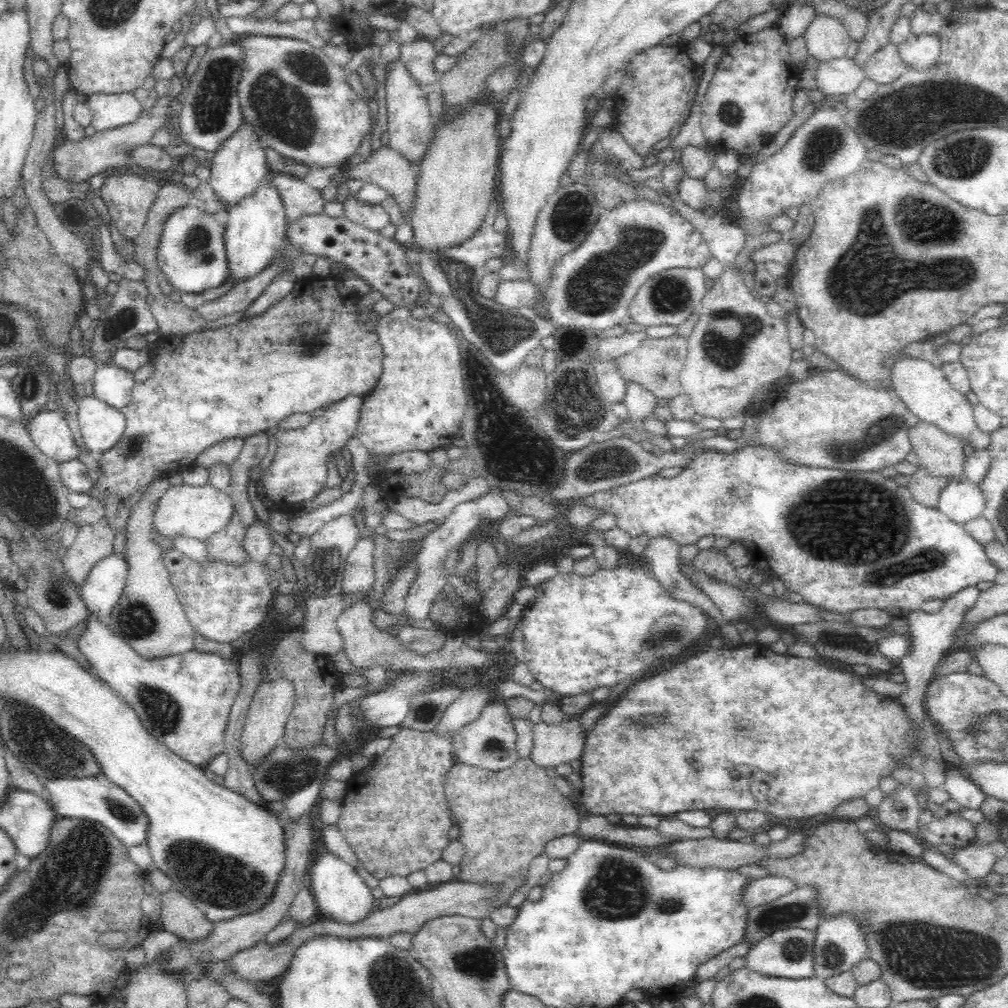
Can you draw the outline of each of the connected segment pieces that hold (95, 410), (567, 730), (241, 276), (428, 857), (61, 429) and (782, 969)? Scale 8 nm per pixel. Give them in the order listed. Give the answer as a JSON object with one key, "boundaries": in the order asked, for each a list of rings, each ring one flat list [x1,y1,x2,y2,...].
{"boundaries":[[[78,393,76,404,79,428,87,448,93,453,110,450,126,427,126,417,122,411,108,406,94,395]],[[580,715,566,716,558,724,540,721,532,728,534,746,530,759,539,767,556,767,564,762,580,759,586,740]],[[270,178,264,180,254,193,242,198,242,202,228,209,229,220,225,225,226,259,234,285,252,279,270,264,278,254,278,249,285,242,287,217,282,197]],[[400,726,398,732,391,737,392,742,387,750,383,754,378,755,375,758,372,758,371,768,369,772,365,773,353,773,352,776,346,781,347,793,344,796,342,803,342,810,340,818,337,822,337,827,339,832,342,834,342,837,348,842,352,847,356,857,360,859,363,867,369,871,369,873,376,877,377,879,386,878,390,875,400,875,408,876,411,872,415,870,423,870,429,864,440,860,443,850,448,846,450,827,452,826,452,816,453,810,448,806,448,799,446,799,446,777,450,772,450,769,455,765,456,760,453,754,453,736,452,733,436,733,434,730,429,730,422,732,419,730,409,729,406,727]],[[43,409,27,419,25,427,34,445,48,458,57,463,78,459,79,448,62,410]],[[802,927,776,929,749,948,744,956,744,967,770,978,812,978,814,977,814,946,814,930]]]}

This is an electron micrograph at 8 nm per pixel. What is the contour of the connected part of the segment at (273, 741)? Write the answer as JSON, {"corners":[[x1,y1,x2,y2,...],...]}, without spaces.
{"corners":[[263,675,261,681,248,707,240,740,240,753,252,772,255,764,281,743,287,720,296,704,295,685,286,677,270,680]]}

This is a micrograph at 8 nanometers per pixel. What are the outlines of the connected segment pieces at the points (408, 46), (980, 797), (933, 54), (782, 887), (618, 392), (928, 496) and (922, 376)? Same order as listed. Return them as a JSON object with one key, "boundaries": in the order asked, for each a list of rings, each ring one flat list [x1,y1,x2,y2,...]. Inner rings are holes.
{"boundaries":[[[416,38,412,42,400,44,400,50,401,61,420,87,437,84,440,73,434,69,432,64,437,53,430,41]],[[952,766,945,770,943,788,949,793,950,799,955,800,966,809,980,808,980,804,987,797,986,793,976,785,976,782,970,781,966,771,952,769]],[[911,32,897,46,902,62,913,70,934,66,933,62,940,56,940,41,935,34,917,35]],[[769,874,764,878,752,880,744,888,742,901,750,908,757,907,766,904,766,902,772,902,772,900,776,900,780,896,786,896,795,888,796,884,790,878]],[[591,357,592,369,596,375,596,381,600,387,604,400,611,403,623,402,624,394,626,394,626,382,617,371,614,359,603,359,602,361,594,361]],[[920,467,914,474,910,475,906,486,916,502,934,508,937,506,940,491,949,482,950,478,932,476,928,474,927,470]],[[903,354,890,366,890,380,895,393,904,401,904,404,920,420,932,423,946,433,974,447,974,450,986,449,991,442,991,435,982,432,976,426,972,413,973,405,964,394,960,394,946,380,941,367,932,365,928,360,912,358]]]}

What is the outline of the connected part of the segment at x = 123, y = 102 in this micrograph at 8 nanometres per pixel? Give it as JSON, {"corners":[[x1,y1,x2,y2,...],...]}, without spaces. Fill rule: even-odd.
{"corners":[[132,92,88,95,85,104,92,111,91,125,97,132,130,124,143,112,141,103]]}

